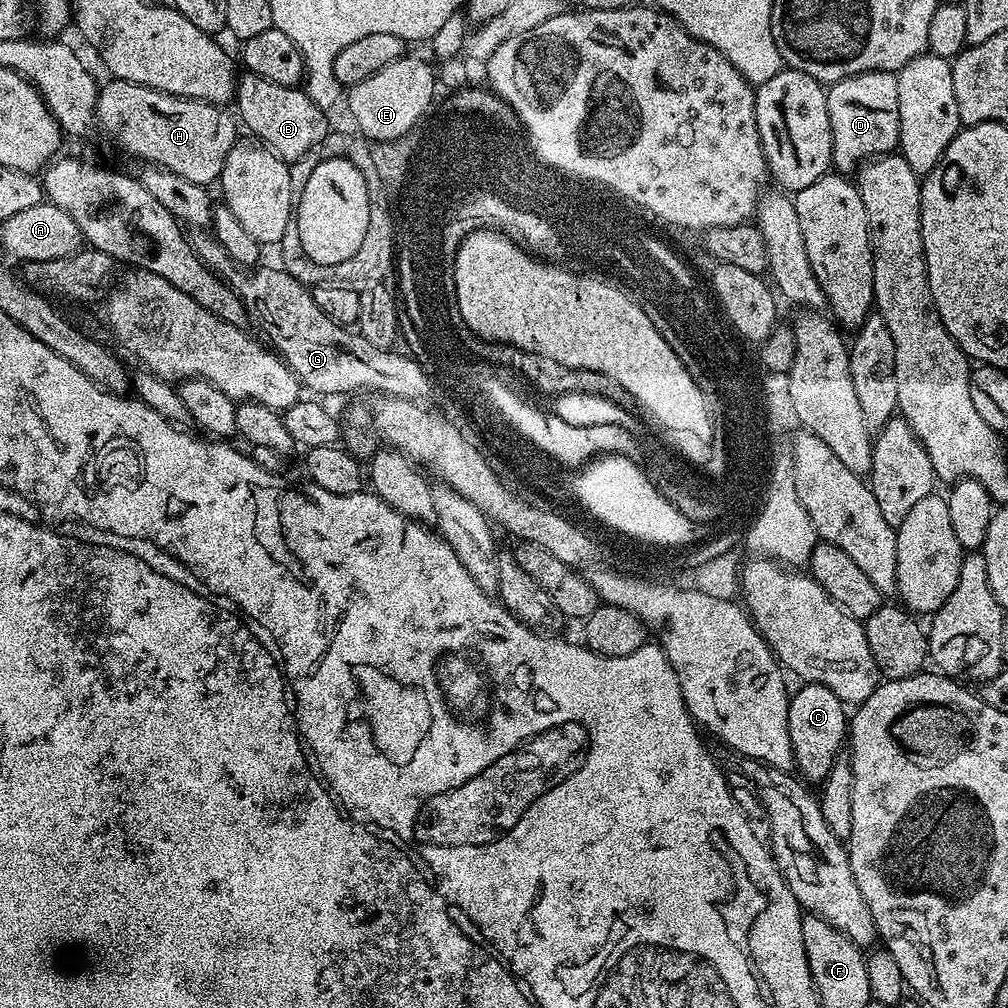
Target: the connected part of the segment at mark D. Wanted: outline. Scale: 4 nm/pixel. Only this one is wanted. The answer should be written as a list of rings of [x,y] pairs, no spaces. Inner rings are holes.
[[[863,72],[831,85],[827,94],[832,131],[832,168],[837,173],[855,173],[868,161],[897,151],[900,143],[900,119],[898,82],[893,73]]]

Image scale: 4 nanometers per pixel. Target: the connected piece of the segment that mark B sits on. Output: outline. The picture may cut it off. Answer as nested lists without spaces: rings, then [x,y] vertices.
[[[244,74],[239,77],[234,104],[240,107],[239,123],[243,127],[245,124],[259,143],[265,144],[286,162],[300,160],[307,152],[319,149],[330,133],[323,110],[314,106],[308,93],[300,86],[278,86],[278,82],[266,82],[260,76]]]

